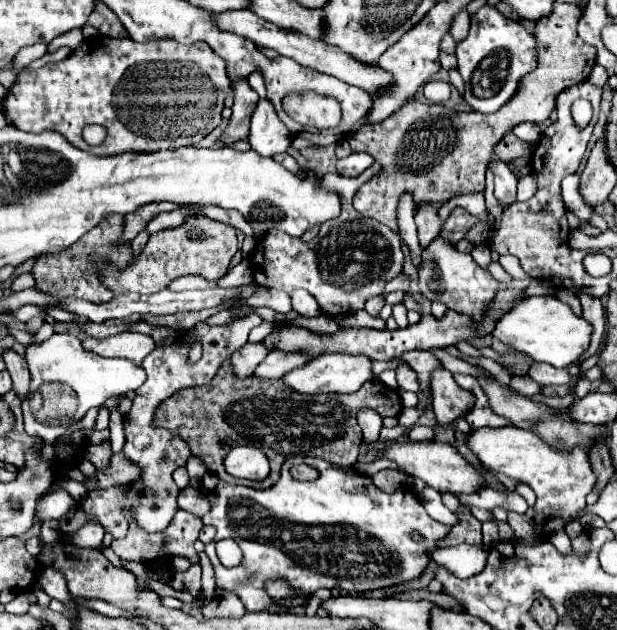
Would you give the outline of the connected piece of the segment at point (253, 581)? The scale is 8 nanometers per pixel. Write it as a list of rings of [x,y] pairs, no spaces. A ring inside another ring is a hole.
[[[291,457],[291,459],[287,459],[287,461],[283,463],[281,477],[283,477],[283,479],[281,479],[277,485],[273,485],[271,489],[265,489],[265,491],[261,491],[261,489],[251,489],[251,487],[241,487],[241,485],[227,485],[225,481],[217,479],[217,475],[213,475],[213,473],[207,473],[207,475],[203,477],[201,491],[203,491],[203,495],[205,495],[205,497],[209,499],[209,503],[211,503],[211,511],[203,517],[203,523],[205,523],[205,525],[213,525],[215,531],[217,531],[215,539],[205,547],[205,553],[207,553],[207,557],[211,559],[213,567],[215,567],[215,581],[217,581],[217,587],[223,589],[223,591],[231,591],[231,593],[239,595],[239,599],[243,601],[243,605],[245,605],[247,611],[267,611],[267,609],[269,609],[271,605],[275,605],[275,603],[277,603],[277,605],[283,605],[285,609],[291,609],[291,607],[297,607],[297,605],[307,605],[309,597],[311,597],[317,589],[329,589],[329,591],[341,589],[341,591],[351,591],[351,593],[365,593],[365,591],[387,589],[387,587],[393,587],[393,585],[401,585],[401,583],[413,581],[413,579],[417,579],[417,577],[423,575],[423,571],[425,571],[427,565],[431,563],[431,553],[433,553],[433,549],[437,549],[437,547],[439,547],[437,543],[439,543],[441,539],[445,539],[447,533],[451,531],[451,527],[441,525],[441,523],[437,523],[435,519],[431,519],[431,517],[427,515],[427,511],[423,509],[419,497],[415,495],[415,491],[411,491],[411,487],[403,485],[403,487],[399,487],[399,489],[393,491],[393,493],[379,491],[379,489],[373,485],[371,477],[367,477],[367,475],[363,475],[363,473],[357,473],[353,467],[347,467],[347,469],[345,469],[345,467],[335,467],[335,465],[331,465],[331,463],[327,463],[327,461],[323,461],[323,459],[315,459],[315,457]],[[297,463],[307,463],[307,465],[311,465],[311,467],[317,467],[317,469],[321,471],[321,477],[315,479],[315,481],[295,481],[295,479],[291,479],[291,477],[287,475],[287,473],[289,473],[289,467],[291,467],[291,465],[297,465]],[[325,525],[341,525],[343,529],[313,529],[313,527],[325,527]],[[413,533],[417,533],[423,541],[415,541],[415,539],[413,539]],[[225,537],[235,539],[235,541],[239,543],[239,547],[243,549],[243,561],[241,561],[239,567],[227,569],[227,567],[221,565],[221,561],[219,561],[217,555],[215,555],[215,543],[221,541],[221,539],[225,539]],[[267,579],[285,579],[285,581],[289,583],[289,587],[295,591],[295,597],[287,597],[287,599],[281,599],[281,601],[271,599],[271,597],[267,595],[267,591],[265,591]]]

